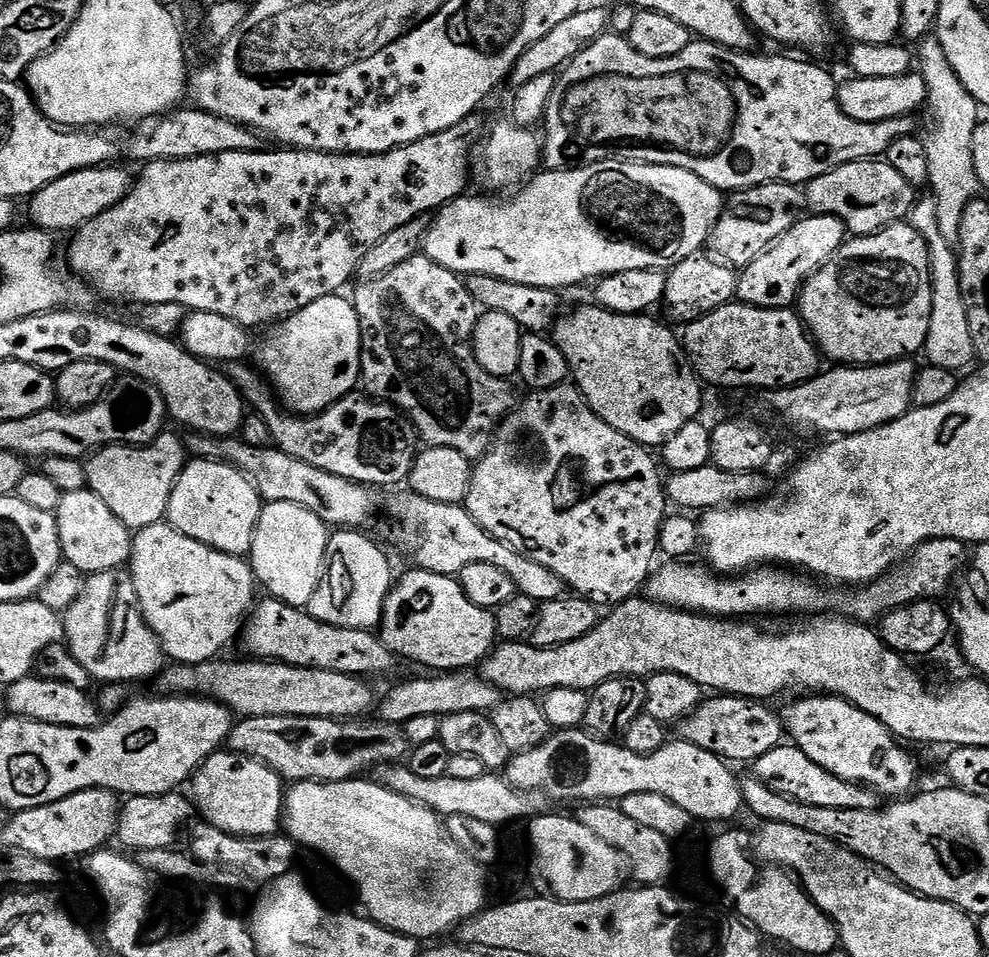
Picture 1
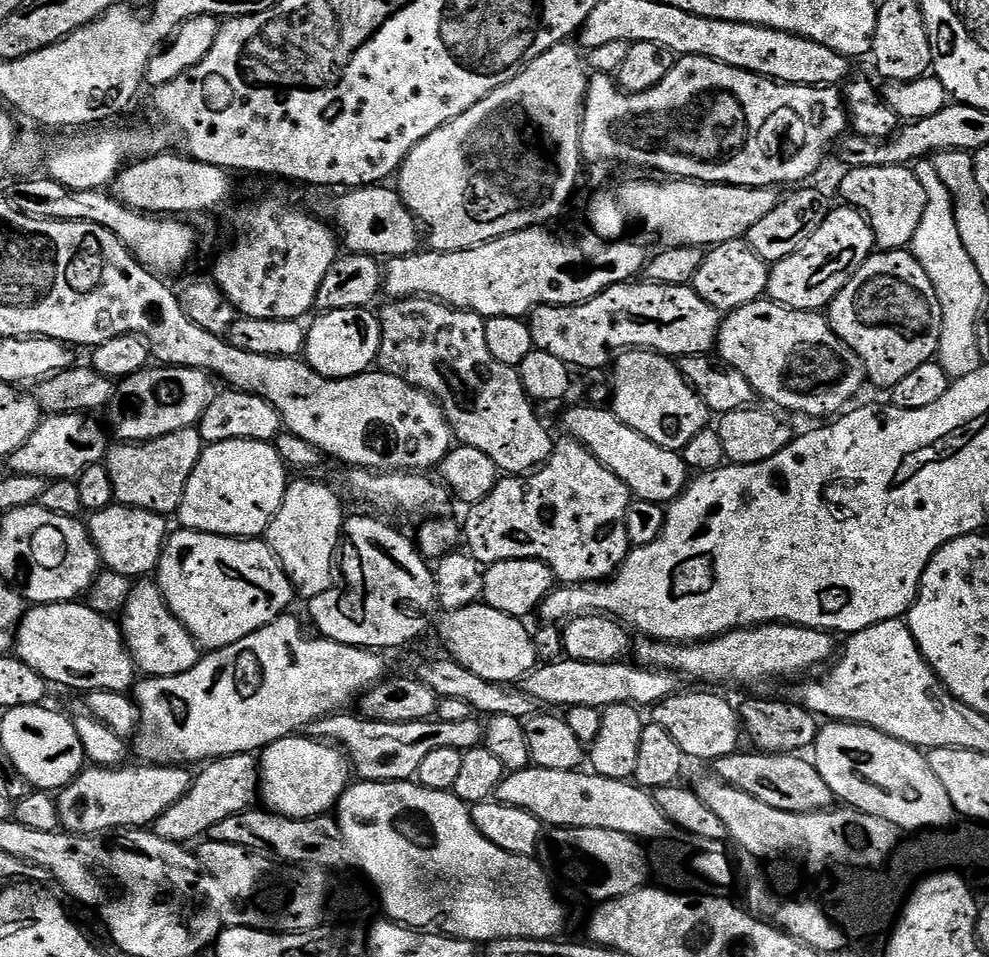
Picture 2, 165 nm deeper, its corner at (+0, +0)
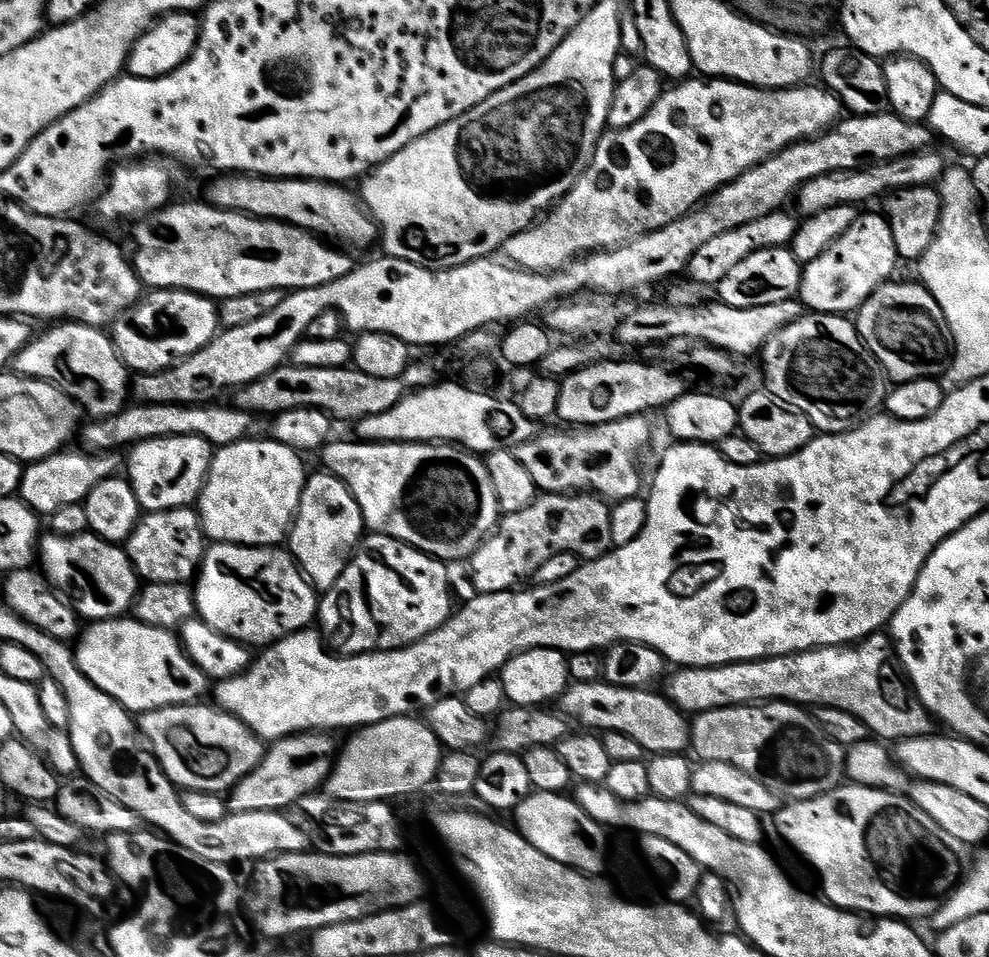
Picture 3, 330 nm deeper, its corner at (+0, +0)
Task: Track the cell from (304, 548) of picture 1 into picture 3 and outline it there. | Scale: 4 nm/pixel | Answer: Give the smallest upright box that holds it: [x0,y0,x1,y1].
[286,470,365,590]

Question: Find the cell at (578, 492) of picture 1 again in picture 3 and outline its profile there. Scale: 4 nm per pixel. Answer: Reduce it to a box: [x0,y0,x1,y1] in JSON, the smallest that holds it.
[470,494,614,594]

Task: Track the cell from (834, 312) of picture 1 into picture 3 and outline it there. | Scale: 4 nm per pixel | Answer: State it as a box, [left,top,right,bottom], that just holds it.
[854,278,952,384]

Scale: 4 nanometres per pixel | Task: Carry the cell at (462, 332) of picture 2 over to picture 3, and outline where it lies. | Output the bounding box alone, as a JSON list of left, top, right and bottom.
[515,415,652,502]

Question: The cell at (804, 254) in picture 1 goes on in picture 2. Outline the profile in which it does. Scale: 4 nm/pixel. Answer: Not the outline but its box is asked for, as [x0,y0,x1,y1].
[767,207,877,312]

